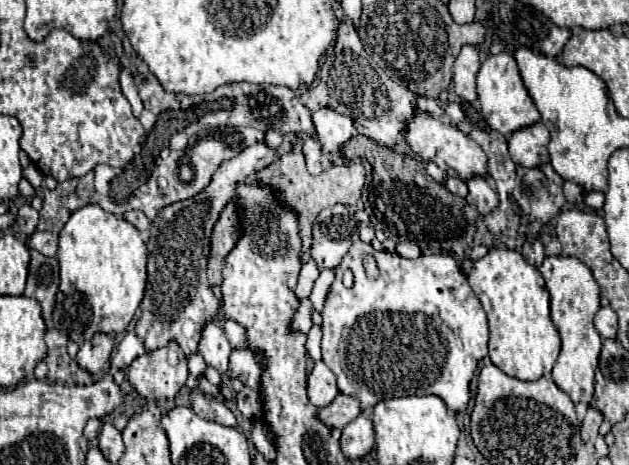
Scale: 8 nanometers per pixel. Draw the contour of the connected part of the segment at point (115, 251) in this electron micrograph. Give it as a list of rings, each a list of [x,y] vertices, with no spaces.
[[[85,205],[61,229],[57,259],[61,283],[53,327],[79,345],[95,333],[123,333],[143,299],[147,281],[147,247],[139,231],[99,205]]]

